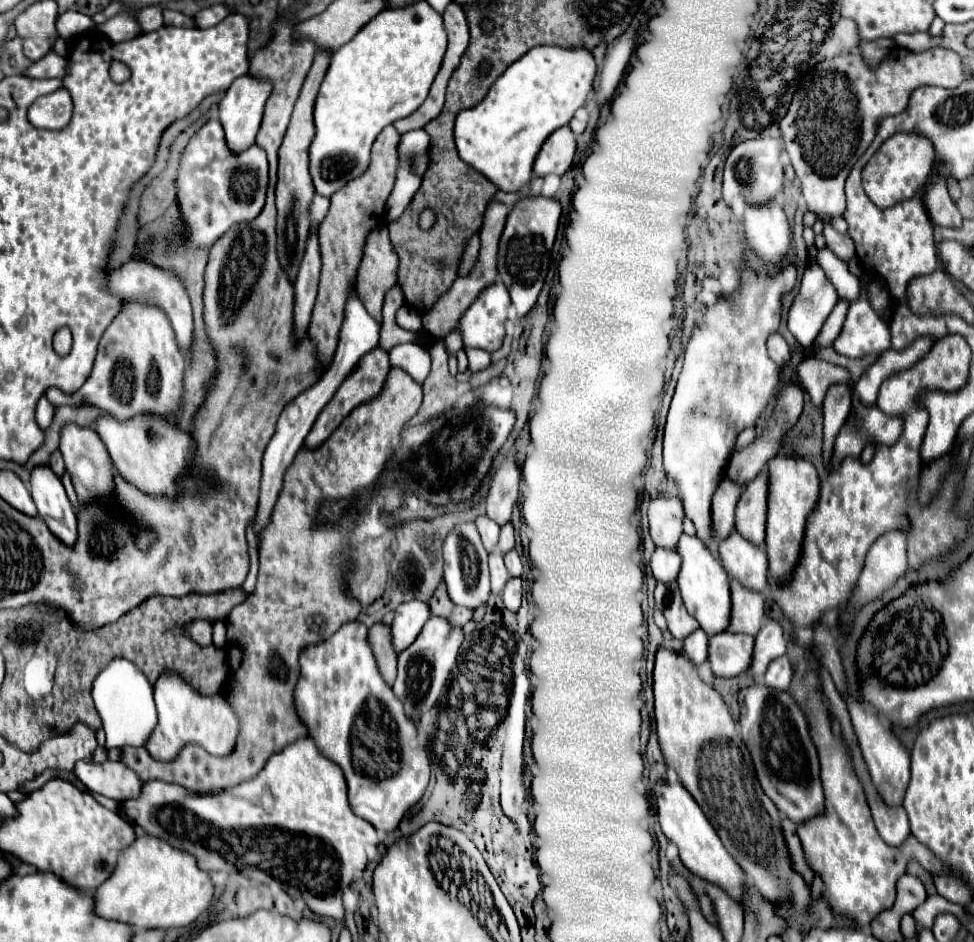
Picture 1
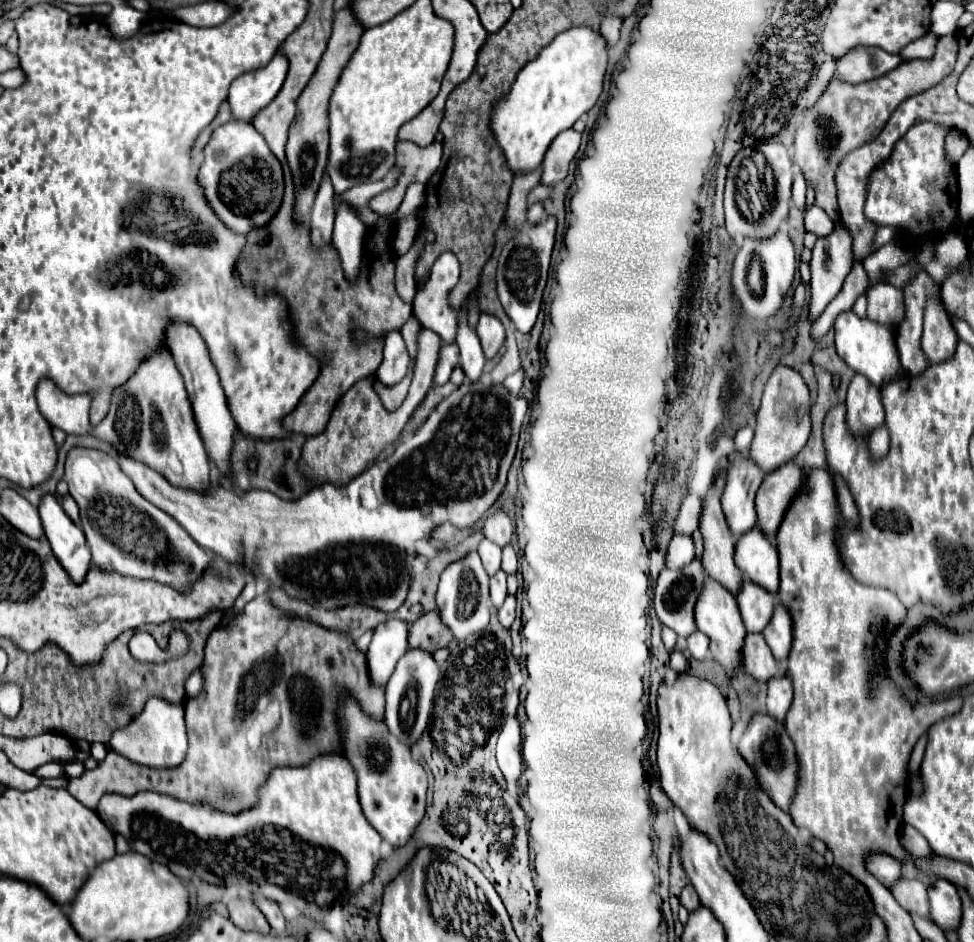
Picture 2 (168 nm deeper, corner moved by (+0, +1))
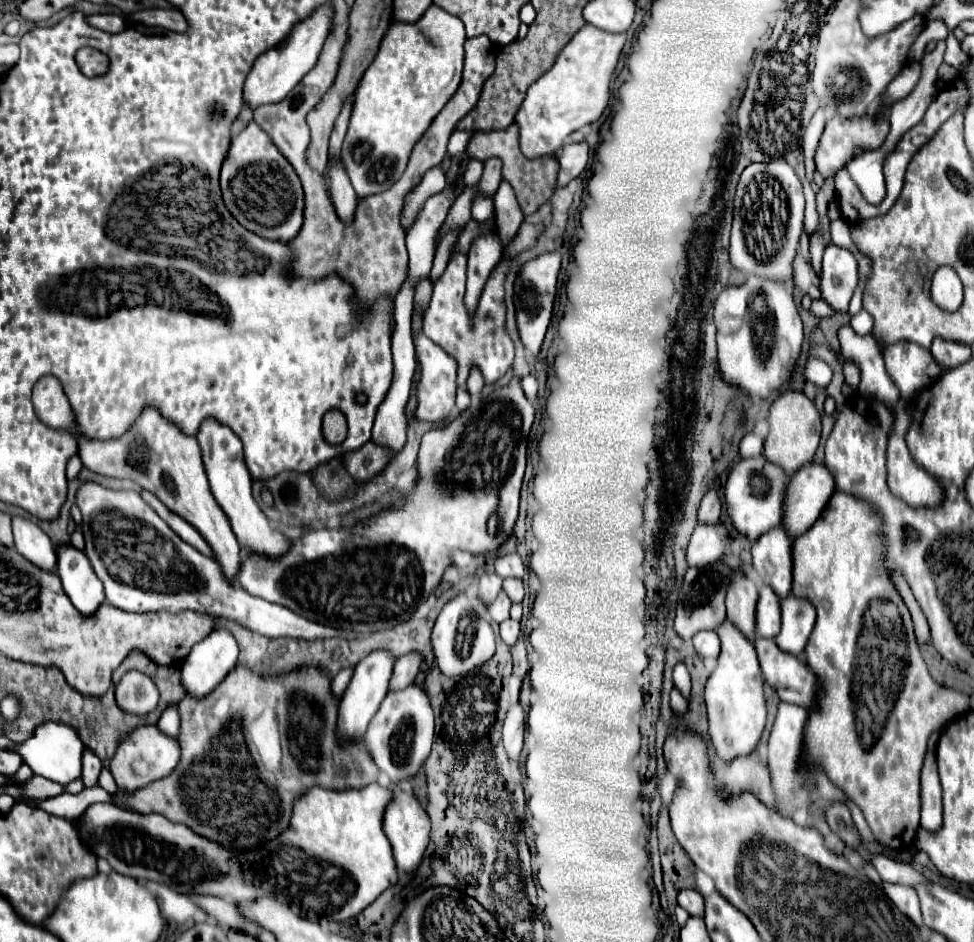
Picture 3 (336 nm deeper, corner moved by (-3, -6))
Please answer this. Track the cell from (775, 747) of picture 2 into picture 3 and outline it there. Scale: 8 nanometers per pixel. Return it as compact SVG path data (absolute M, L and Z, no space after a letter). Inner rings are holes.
M759 751L737 757L727 771L719 775L719 787L723 795L735 795L741 791L749 791L767 807L777 809L777 795L771 783L771 773L767 761Z

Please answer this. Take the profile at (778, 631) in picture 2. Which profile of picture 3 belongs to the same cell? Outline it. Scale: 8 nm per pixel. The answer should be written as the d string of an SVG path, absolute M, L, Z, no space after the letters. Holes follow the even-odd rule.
M787 597L781 601L781 633L775 637L779 649L799 657L815 625L815 607L807 599Z

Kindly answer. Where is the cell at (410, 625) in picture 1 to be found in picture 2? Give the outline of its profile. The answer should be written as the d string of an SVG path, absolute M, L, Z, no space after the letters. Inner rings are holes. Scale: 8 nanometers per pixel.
M386 620L374 628L374 636L366 652L368 676L374 680L374 686L384 686L388 682L388 678L392 676L392 670L396 668L396 662L402 658L404 652L408 652L408 626L404 622Z

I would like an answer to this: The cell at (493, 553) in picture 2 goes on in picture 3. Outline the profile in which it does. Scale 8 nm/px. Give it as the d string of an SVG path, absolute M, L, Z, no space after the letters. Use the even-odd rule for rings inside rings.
M483 573L479 579L479 597L483 597L483 601L489 605L501 591L501 583L503 577L499 577L497 573Z

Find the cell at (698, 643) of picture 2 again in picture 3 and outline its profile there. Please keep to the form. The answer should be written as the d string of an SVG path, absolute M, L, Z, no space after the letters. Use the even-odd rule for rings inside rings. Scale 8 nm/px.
M699 631L693 637L693 647L703 659L719 657L719 637L715 635L715 631Z

